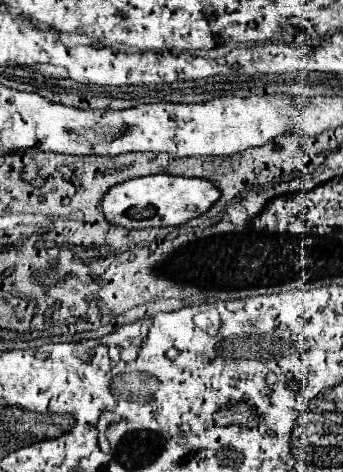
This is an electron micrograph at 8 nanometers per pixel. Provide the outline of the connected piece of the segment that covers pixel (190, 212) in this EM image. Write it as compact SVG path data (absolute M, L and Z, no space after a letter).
M155 174L131 178L121 184L115 184L101 198L101 210L109 224L123 228L159 228L159 226L177 226L199 214L203 214L215 200L219 190L209 180L201 178L181 178L171 174Z

